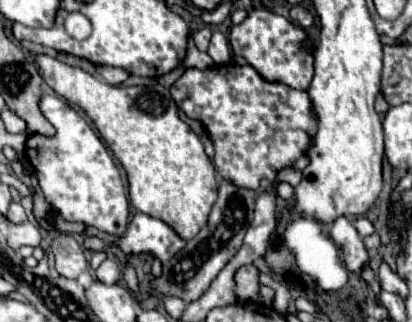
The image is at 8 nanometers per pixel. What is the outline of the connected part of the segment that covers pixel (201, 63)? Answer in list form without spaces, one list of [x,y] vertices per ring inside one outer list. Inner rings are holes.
[[[189,41],[189,47],[187,47],[187,57],[183,61],[185,67],[195,67],[195,69],[209,69],[213,67],[213,59],[209,57],[209,53],[201,53],[193,41]]]

